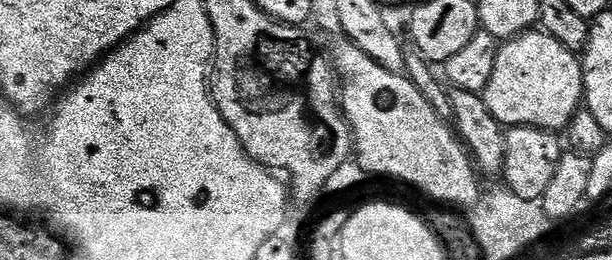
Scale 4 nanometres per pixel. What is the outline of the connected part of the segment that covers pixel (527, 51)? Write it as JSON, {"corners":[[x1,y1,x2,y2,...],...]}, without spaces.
{"corners":[[537,28,508,39,498,49,495,72,483,95,491,116,505,128,534,126,540,130,564,131,583,106,585,73,581,71,581,63,578,55]]}

